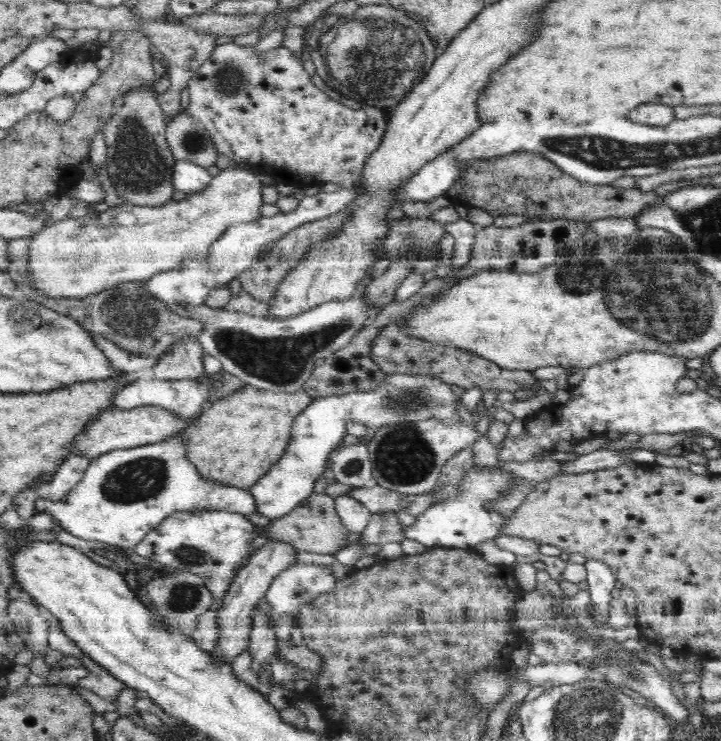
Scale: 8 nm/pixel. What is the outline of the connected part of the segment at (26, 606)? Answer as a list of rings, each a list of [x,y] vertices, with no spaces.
[[[24,595],[8,603],[8,615],[15,632],[25,642],[25,649],[32,654],[45,653],[50,650],[47,633],[47,614],[32,598]]]

